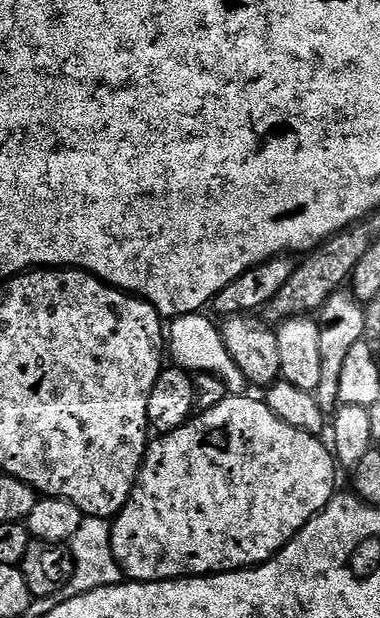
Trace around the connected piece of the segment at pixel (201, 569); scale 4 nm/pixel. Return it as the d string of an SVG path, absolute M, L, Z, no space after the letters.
M246 394L233 395L221 401L221 405L213 405L213 409L196 414L182 423L168 435L152 438L143 454L143 466L135 479L135 488L122 511L115 516L111 525L113 553L117 557L119 567L128 580L141 583L162 583L164 579L185 579L200 575L222 575L224 571L242 571L267 563L282 551L286 543L290 543L299 530L314 515L327 508L327 502L337 493L335 487L335 467L337 459L332 448L327 447L318 435L310 435L301 429L293 429L293 425L285 425L277 413L267 408L262 398L247 399Z

